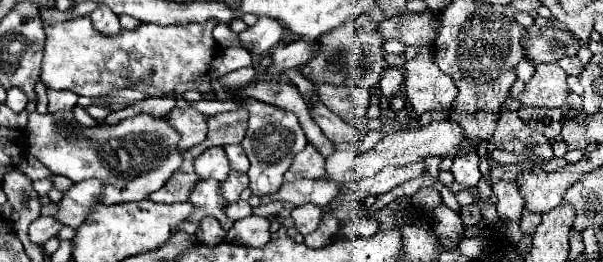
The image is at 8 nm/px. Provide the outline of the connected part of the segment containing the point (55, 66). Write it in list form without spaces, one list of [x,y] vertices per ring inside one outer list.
[[[79,17],[57,25],[45,25],[45,57],[41,65],[41,81],[51,89],[69,89],[95,101],[105,101],[115,89],[125,89],[133,83],[147,83],[167,93],[187,81],[209,71],[217,55],[213,27],[217,19],[163,27],[141,23],[137,29],[121,29],[119,35],[103,35],[93,29],[91,17]]]

